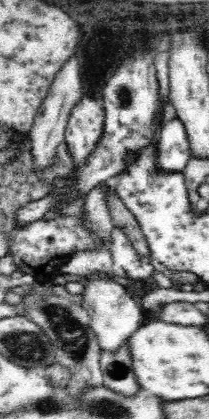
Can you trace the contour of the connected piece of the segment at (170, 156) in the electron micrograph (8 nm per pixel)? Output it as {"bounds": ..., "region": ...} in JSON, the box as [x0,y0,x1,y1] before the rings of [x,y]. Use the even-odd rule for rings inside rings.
{"bounds":[159,117,191,171],"region":[[[178,117],[163,125],[159,137],[159,166],[165,170],[183,171],[191,159],[191,144],[187,136],[187,128]]]}

